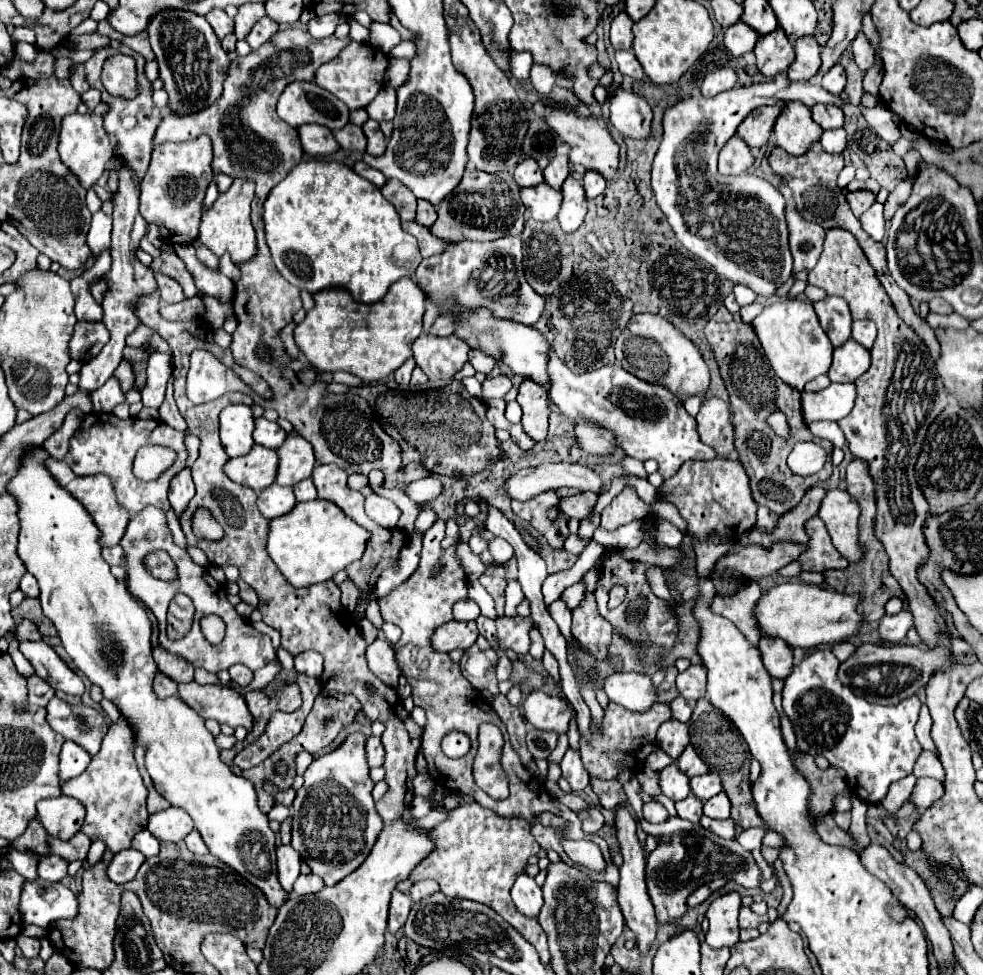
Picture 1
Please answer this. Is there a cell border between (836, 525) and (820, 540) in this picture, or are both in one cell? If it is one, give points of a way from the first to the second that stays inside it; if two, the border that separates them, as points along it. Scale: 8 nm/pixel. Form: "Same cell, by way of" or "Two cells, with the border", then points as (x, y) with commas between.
Two cells, with the border (817, 515), (824, 522), (824, 525), (827, 527), (827, 532), (831, 535), (835, 548), (850, 563)

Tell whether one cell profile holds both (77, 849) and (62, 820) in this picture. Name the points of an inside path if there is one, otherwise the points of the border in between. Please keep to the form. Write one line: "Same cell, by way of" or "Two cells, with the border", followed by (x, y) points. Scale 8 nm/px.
Two cells, with the border (49, 835), (67, 841), (70, 840), (77, 832), (81, 831)

